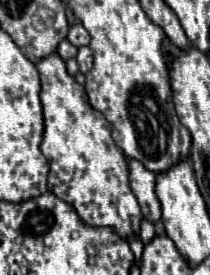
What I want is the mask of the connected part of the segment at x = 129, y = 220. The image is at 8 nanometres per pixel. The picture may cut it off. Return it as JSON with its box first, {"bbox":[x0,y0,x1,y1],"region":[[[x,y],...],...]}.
{"bbox":[37,52,141,240],"region":[[[57,52],[41,58],[37,64],[39,78],[41,78],[41,106],[43,106],[43,118],[45,118],[45,132],[43,132],[43,142],[41,142],[41,152],[49,160],[49,192],[59,196],[61,200],[69,202],[77,214],[91,226],[113,226],[119,236],[125,240],[131,234],[139,234],[139,224],[141,224],[141,210],[139,204],[129,188],[127,180],[127,162],[125,154],[115,146],[111,138],[111,124],[105,120],[105,116],[97,110],[91,108],[87,102],[85,88],[75,82],[75,78],[67,72],[65,62]]]}

